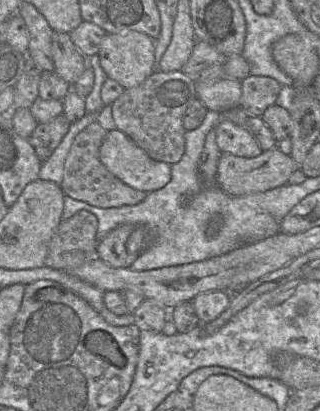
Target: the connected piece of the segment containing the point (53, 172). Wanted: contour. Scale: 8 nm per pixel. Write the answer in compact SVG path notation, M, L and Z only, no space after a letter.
M98 112L87 113L79 121L70 125L69 131L62 139L61 143L55 149L53 154L42 163L39 179L51 181L57 185L61 185L64 176L65 160L70 151L71 145L76 136L83 131L88 125L96 122Z

